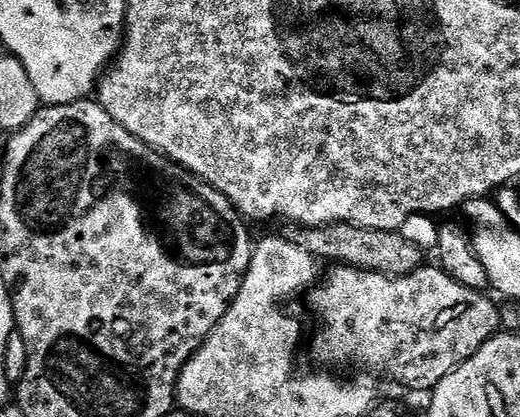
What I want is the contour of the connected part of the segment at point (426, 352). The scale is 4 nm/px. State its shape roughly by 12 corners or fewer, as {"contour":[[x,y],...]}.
{"contour":[[336,265],[315,346],[430,392],[500,329],[438,265]]}

